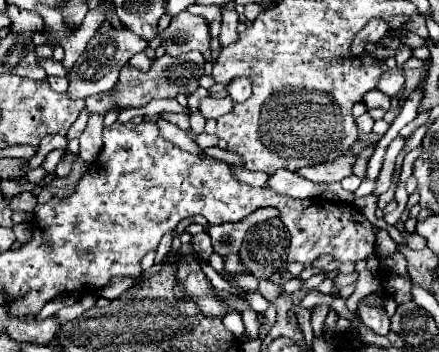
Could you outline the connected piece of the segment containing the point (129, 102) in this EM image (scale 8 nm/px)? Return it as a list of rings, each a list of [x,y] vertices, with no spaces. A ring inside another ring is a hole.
[[[190,51],[178,57],[162,55],[156,61],[152,61],[152,67],[148,73],[138,71],[136,67],[122,67],[116,93],[102,93],[102,95],[90,95],[86,97],[86,109],[88,113],[106,113],[110,109],[128,109],[128,107],[144,107],[150,99],[154,97],[176,97],[180,91],[182,93],[192,93],[198,87],[198,75],[204,73],[204,57],[200,51]]]

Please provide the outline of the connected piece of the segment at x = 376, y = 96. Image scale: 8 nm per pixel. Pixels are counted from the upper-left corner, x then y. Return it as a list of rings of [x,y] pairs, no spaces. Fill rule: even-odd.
[[[373,89],[367,92],[363,97],[363,102],[366,104],[368,109],[380,108],[384,111],[390,109],[390,101],[386,103],[386,95],[382,95],[378,89]]]

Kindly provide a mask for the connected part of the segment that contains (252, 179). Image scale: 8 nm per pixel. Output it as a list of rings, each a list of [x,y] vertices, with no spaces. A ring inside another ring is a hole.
[[[232,167],[232,171],[234,171],[234,175],[240,179],[240,181],[244,181],[244,183],[248,183],[248,185],[254,185],[254,187],[266,187],[268,185],[268,175],[264,175],[264,173],[258,173],[258,171],[246,171],[246,169],[242,169],[242,167]]]

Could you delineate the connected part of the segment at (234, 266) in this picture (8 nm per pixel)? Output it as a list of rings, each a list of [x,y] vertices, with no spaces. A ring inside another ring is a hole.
[[[229,254],[224,258],[224,265],[226,265],[226,271],[232,273],[232,275],[240,275],[240,273],[250,273],[244,265],[242,265],[242,259],[238,254]]]

